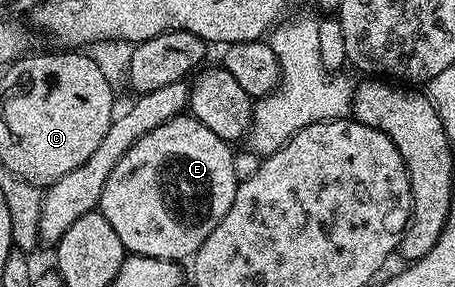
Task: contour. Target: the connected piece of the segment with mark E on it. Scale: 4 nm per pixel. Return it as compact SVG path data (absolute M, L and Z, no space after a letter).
M182 113L139 137L139 141L135 141L135 145L123 153L122 159L107 177L99 210L107 221L111 221L111 229L115 229L129 255L174 261L192 260L199 245L207 241L211 229L215 229L215 225L223 221L227 209L231 209L231 201L235 201L239 180L233 160L235 151L229 147L232 146L226 140L215 137L207 125L188 113Z

